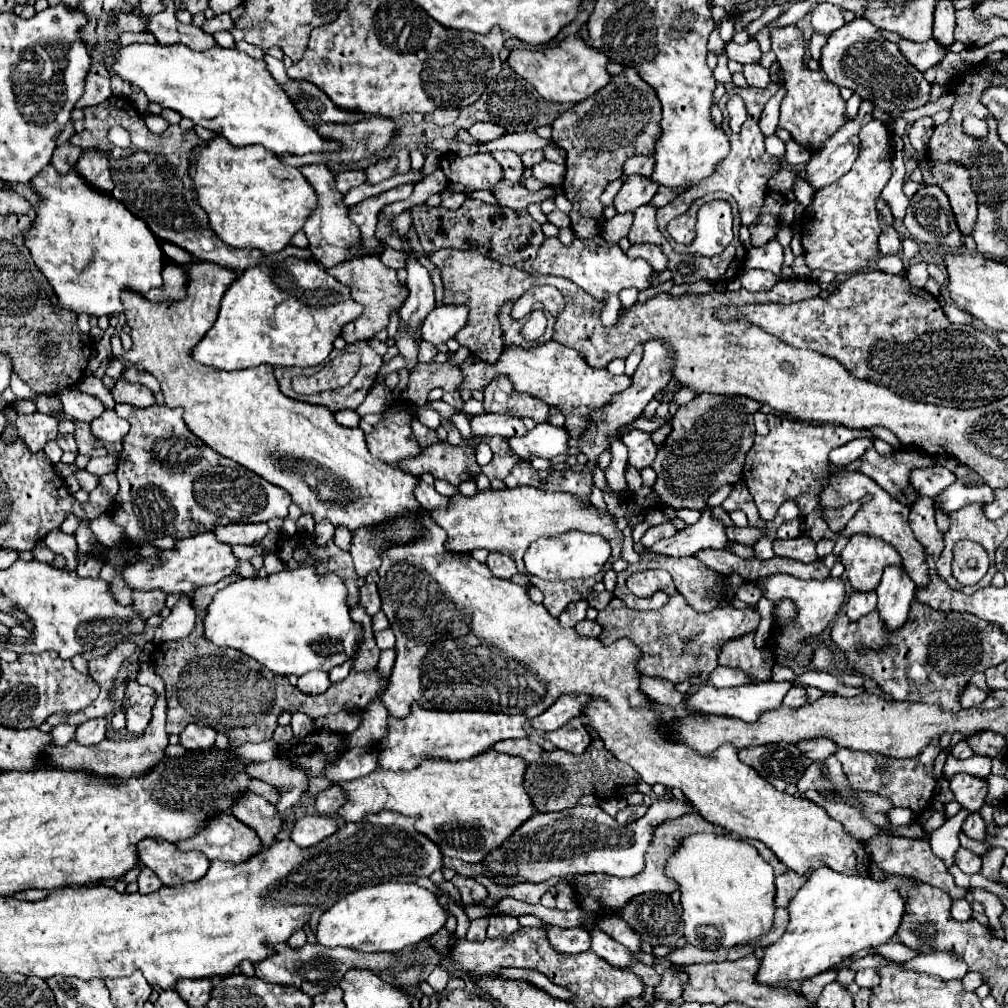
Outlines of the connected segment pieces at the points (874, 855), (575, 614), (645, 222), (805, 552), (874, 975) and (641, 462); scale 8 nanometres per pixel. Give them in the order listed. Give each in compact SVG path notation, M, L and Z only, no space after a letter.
M874 836L874 838L870 838L868 842L864 842L864 846L866 846L866 852L868 852L868 856L870 856L870 862L876 864L876 866L880 866L884 872L908 874L908 876L912 876L912 878L916 878L916 880L920 880L920 882L926 882L926 884L930 884L930 886L936 886L936 888L944 890L946 894L950 894L952 900L964 898L964 894L966 894L964 888L958 888L958 886L954 884L952 874L948 872L948 868L944 866L944 862L942 862L938 856L932 854L930 844L928 844L928 840L924 840L924 838L922 838L922 840L920 840L920 838L914 840L914 838Z
M580 600L580 602L574 602L574 604L568 604L568 608L566 608L566 612L562 612L562 616L558 618L560 620L560 624L562 626L570 626L570 628L574 628L580 620L584 620L586 618L586 610L588 610L588 602L586 600Z
M644 204L634 212L634 222L628 234L628 240L634 242L650 242L656 246L664 246L664 236L656 226L656 208L652 204Z
M800 534L796 538L790 538L790 540L774 540L774 554L776 556L790 556L792 560L798 560L798 562L814 562L818 560L818 554L814 550L814 540L808 538L806 534Z
M864 968L864 970L858 970L858 974L856 974L856 984L858 984L860 988L874 988L874 986L880 984L880 976L878 976L878 972L872 970L872 968Z
M632 430L626 436L622 436L622 442L628 448L628 468L636 468L640 472L642 468L652 466L656 456L656 446L652 444L648 432Z

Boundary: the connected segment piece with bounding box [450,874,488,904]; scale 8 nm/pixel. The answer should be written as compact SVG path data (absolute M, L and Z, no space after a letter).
M456 874L450 882L460 890L462 902L466 902L466 904L476 904L476 902L480 902L480 900L484 900L484 898L488 896L486 888L484 888L478 880L474 880L474 878L470 878L470 876L460 876L460 874Z

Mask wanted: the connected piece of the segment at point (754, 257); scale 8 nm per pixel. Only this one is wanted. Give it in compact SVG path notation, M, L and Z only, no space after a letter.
M774 240L766 246L760 248L750 248L744 260L746 268L762 268L762 270L770 270L774 272L778 278L782 276L782 246Z

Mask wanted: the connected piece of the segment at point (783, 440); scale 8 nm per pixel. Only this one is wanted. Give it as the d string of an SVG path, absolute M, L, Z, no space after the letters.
M768 414L768 424L768 436L754 438L754 446L746 454L742 472L754 504L758 506L758 512L764 520L772 520L778 506L788 498L798 502L802 516L814 512L818 508L818 496L830 476L828 452L856 438L874 440L874 434L870 430L850 430L840 424L808 424L800 420L780 418L774 414Z

